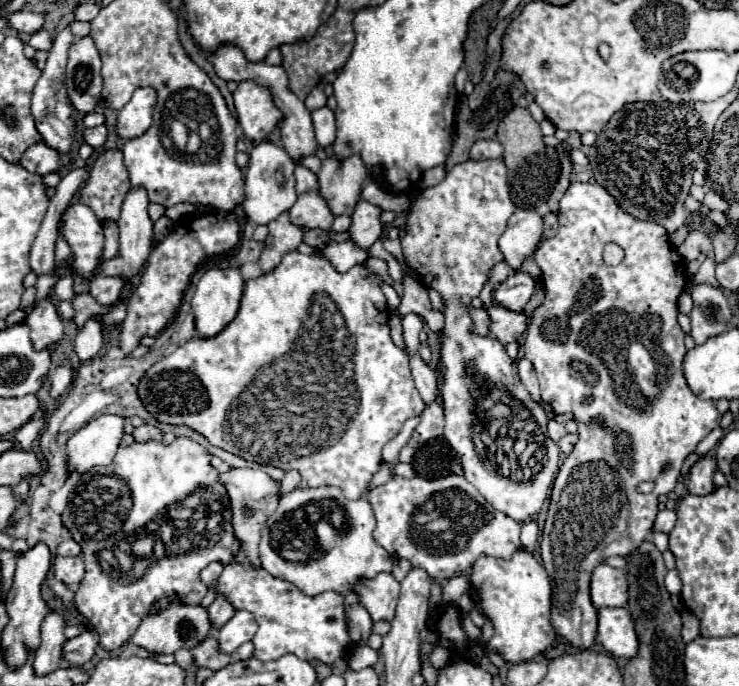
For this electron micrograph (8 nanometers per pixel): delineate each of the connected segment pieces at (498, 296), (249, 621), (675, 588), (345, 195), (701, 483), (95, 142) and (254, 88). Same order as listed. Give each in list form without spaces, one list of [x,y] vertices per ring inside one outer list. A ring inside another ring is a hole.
[[[512,273],[494,289],[494,303],[508,311],[522,313],[534,293],[534,279],[528,273]]]
[[[238,611],[222,629],[218,635],[218,647],[222,653],[232,655],[242,643],[250,641],[256,631],[254,617],[248,611]]]
[[[676,569],[668,571],[668,575],[666,575],[666,589],[668,589],[668,593],[676,593],[676,595],[680,595],[682,581],[678,579],[678,571],[676,571]]]
[[[318,146],[315,155],[322,165],[318,171],[318,193],[328,203],[334,217],[350,215],[354,205],[360,201],[360,189],[366,179],[366,167],[358,157],[348,157],[338,163]]]
[[[700,457],[688,473],[688,479],[686,479],[688,491],[692,495],[708,495],[710,491],[714,491],[712,475],[714,475],[716,469],[718,469],[718,465],[714,463],[712,457]]]
[[[104,125],[92,127],[92,129],[84,129],[84,141],[86,141],[90,147],[94,147],[94,149],[98,149],[98,147],[104,145],[106,135],[108,135],[108,133],[106,133],[106,127],[104,127]]]
[[[240,81],[234,95],[234,107],[244,137],[258,143],[282,121],[282,113],[270,103],[270,91],[254,81]]]

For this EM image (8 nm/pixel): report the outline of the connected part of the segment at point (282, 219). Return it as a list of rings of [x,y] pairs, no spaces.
[[[282,213],[274,221],[270,221],[268,229],[270,229],[270,233],[264,241],[264,249],[258,259],[262,273],[272,271],[280,263],[284,253],[294,251],[302,243],[302,235],[304,235],[304,231],[300,227],[294,227],[290,223],[288,213]]]

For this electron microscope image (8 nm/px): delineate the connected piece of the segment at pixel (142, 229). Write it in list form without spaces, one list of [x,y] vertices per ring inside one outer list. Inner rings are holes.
[[[130,189],[122,203],[118,219],[120,229],[120,255],[112,261],[104,261],[104,275],[124,275],[132,279],[152,247],[152,221],[148,217],[146,189]]]

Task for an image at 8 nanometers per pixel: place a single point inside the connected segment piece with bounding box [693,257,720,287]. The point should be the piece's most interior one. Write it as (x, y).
(706, 274)

